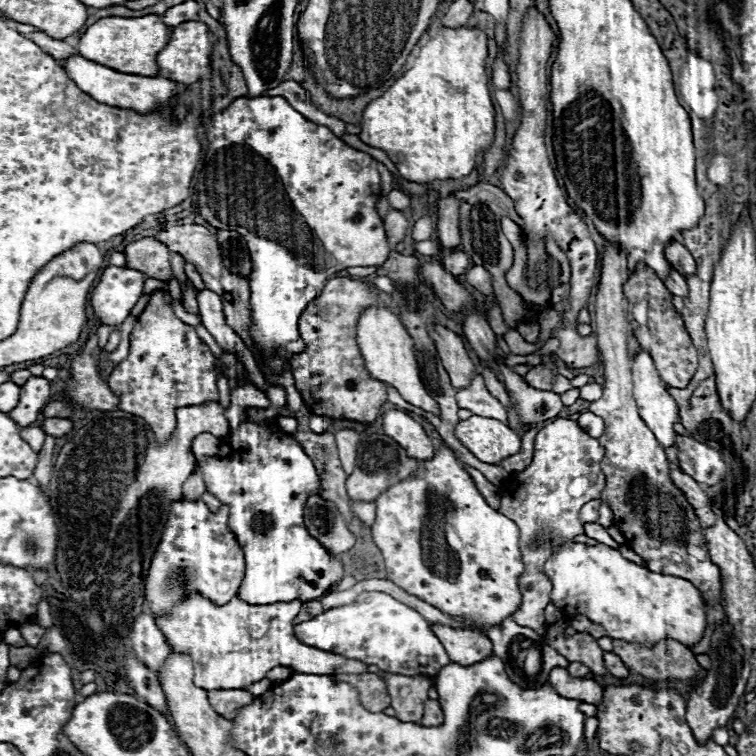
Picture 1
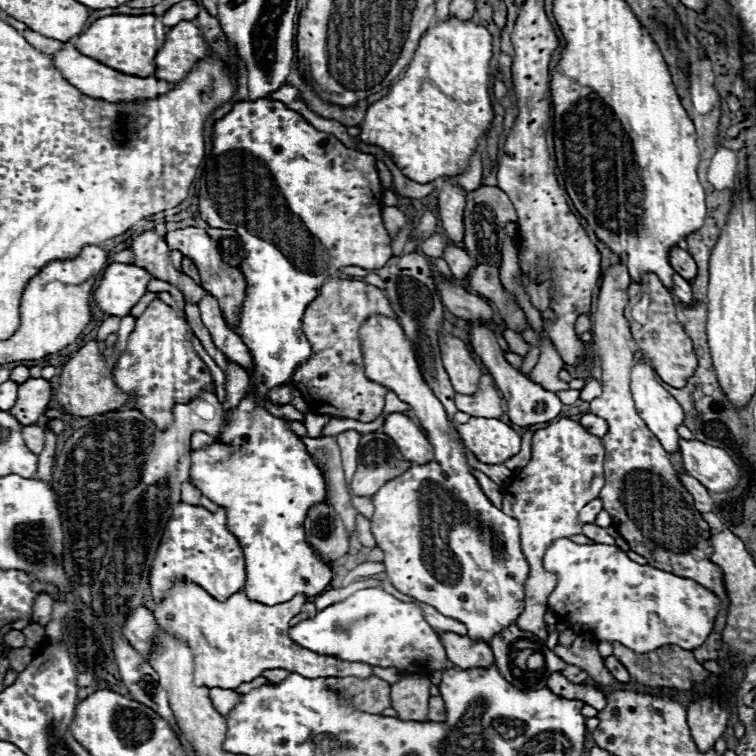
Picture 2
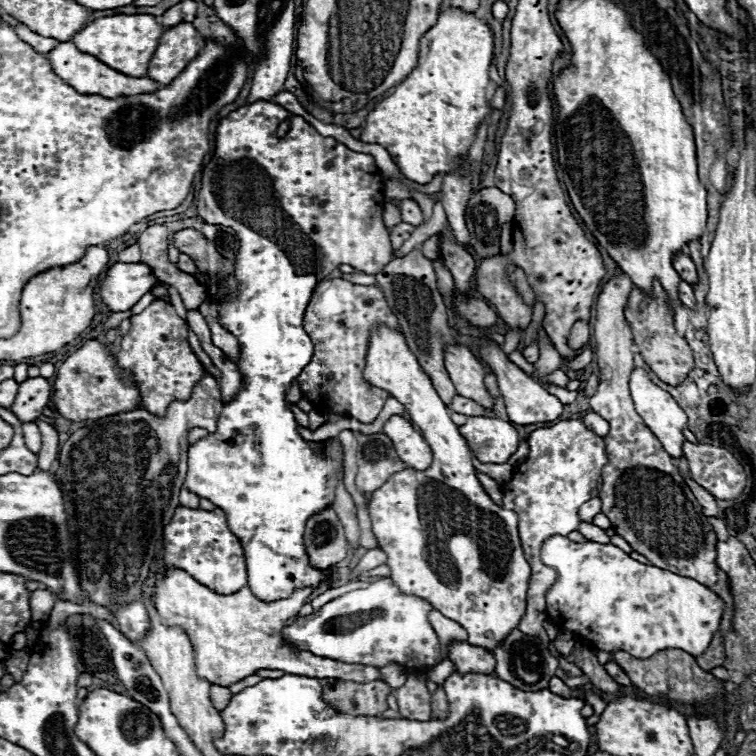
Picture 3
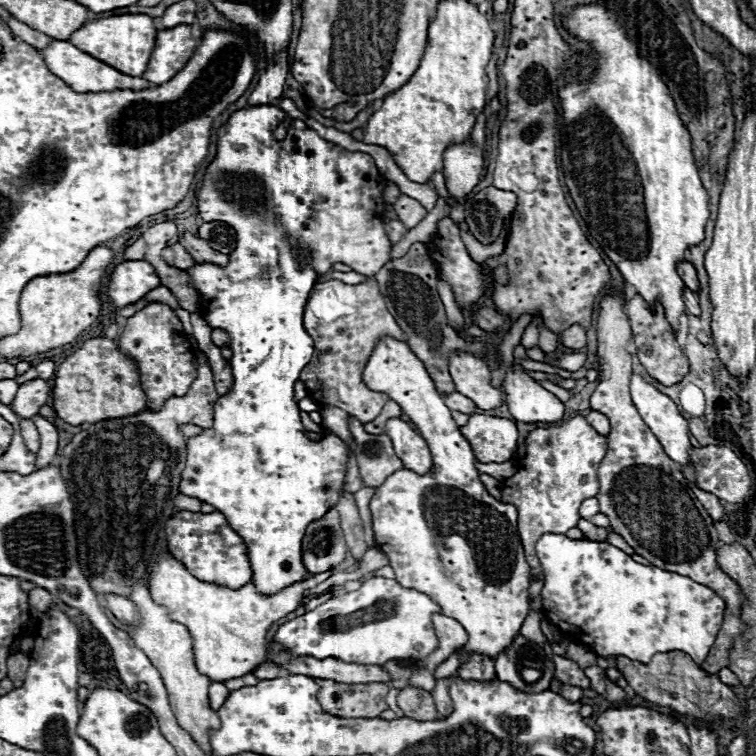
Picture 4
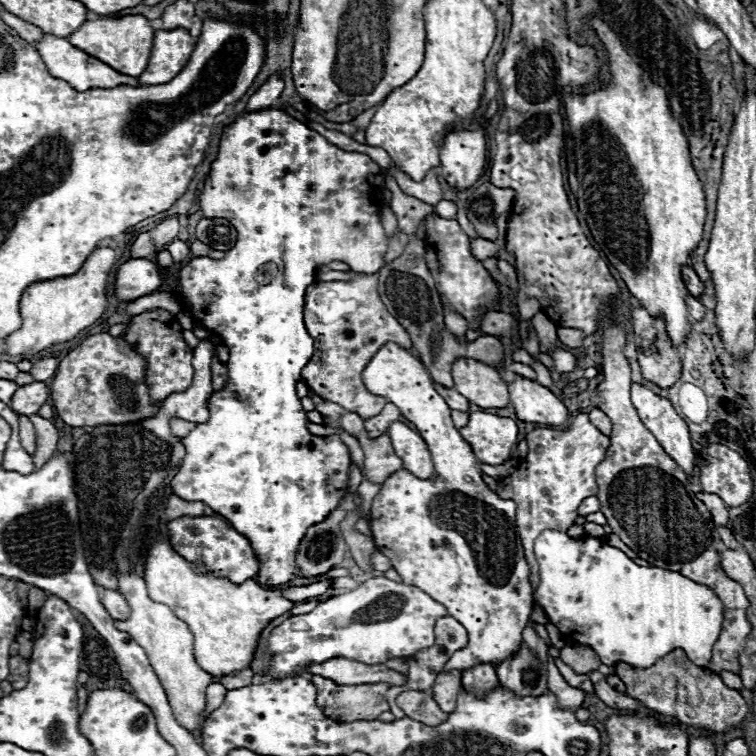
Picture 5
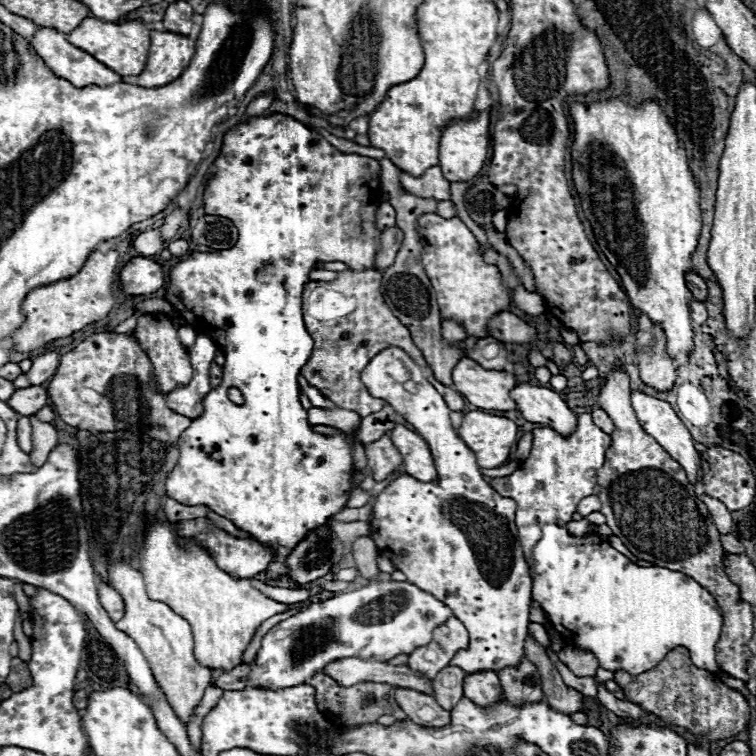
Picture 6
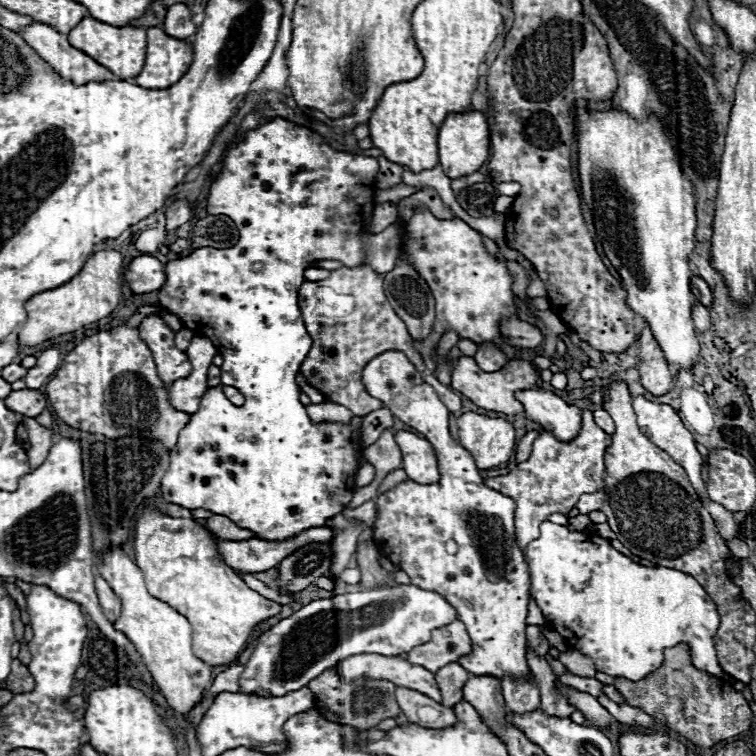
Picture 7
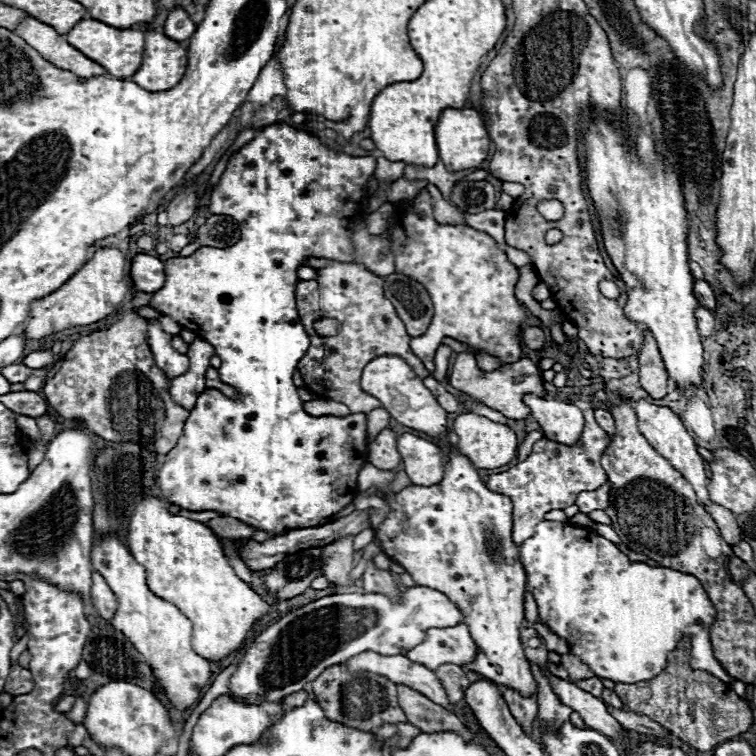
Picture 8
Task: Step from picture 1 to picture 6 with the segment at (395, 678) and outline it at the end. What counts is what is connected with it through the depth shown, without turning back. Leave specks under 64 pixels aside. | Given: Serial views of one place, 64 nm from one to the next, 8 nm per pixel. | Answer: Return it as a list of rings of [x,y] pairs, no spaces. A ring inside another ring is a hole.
[[[398,688],[396,702],[406,712],[406,716],[416,724],[422,724],[428,728],[442,728],[450,722],[450,712],[440,708],[432,696],[422,694],[418,690]]]

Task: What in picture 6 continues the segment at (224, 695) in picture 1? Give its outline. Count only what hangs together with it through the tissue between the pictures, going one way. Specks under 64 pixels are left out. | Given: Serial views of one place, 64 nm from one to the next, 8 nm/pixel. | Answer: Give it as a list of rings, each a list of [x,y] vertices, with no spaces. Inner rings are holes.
[[[210,686],[210,688],[206,690],[206,694],[204,694],[204,698],[202,698],[200,706],[198,706],[198,708],[196,708],[196,712],[194,712],[192,724],[188,722],[188,736],[190,736],[192,744],[196,744],[196,748],[200,748],[200,740],[196,740],[196,728],[200,728],[200,724],[202,724],[204,716],[206,716],[206,714],[216,706],[216,704],[218,704],[218,700],[222,698],[222,694],[224,694],[224,690],[222,690],[222,688]]]

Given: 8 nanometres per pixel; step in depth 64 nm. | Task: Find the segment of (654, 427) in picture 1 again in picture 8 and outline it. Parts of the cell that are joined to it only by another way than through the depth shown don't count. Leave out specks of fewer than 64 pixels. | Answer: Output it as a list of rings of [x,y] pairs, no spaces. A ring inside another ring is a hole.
[[[638,400],[634,402],[634,410],[638,414],[638,426],[640,426],[640,432],[646,436],[646,440],[664,456],[670,460],[670,464],[682,472],[682,476],[692,484],[700,504],[706,504],[708,502],[708,478],[706,478],[706,472],[704,472],[704,458],[696,452],[696,444],[692,440],[692,436],[688,434],[688,430],[684,428],[682,420],[678,418],[678,414],[674,414],[668,406],[656,406],[656,404],[650,404],[646,400]]]

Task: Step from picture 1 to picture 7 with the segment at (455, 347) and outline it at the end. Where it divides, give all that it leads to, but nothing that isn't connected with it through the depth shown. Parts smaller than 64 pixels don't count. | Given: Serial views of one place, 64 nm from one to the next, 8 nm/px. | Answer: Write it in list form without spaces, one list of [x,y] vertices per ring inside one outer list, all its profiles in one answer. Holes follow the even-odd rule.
[[[460,356],[454,372],[452,372],[452,388],[462,392],[466,398],[470,398],[476,406],[486,408],[486,410],[494,410],[494,412],[502,412],[502,414],[520,414],[524,408],[522,404],[514,398],[516,390],[524,390],[524,388],[536,388],[538,382],[538,370],[526,362],[526,360],[510,360],[502,370],[498,372],[484,372],[478,368],[478,364],[474,362],[474,358],[470,356]]]

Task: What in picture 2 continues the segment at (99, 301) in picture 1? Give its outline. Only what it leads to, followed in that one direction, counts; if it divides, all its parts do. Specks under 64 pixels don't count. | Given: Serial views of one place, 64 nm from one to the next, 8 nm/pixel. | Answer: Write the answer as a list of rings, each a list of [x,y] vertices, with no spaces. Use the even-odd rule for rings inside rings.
[[[110,264],[94,292],[94,302],[106,316],[124,318],[146,294],[150,278],[152,276],[144,268],[132,264]]]

